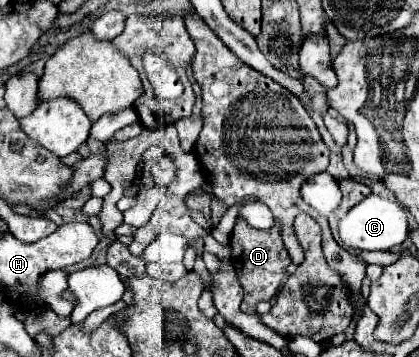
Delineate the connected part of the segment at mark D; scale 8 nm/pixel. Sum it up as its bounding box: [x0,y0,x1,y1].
[231,218,291,314]

